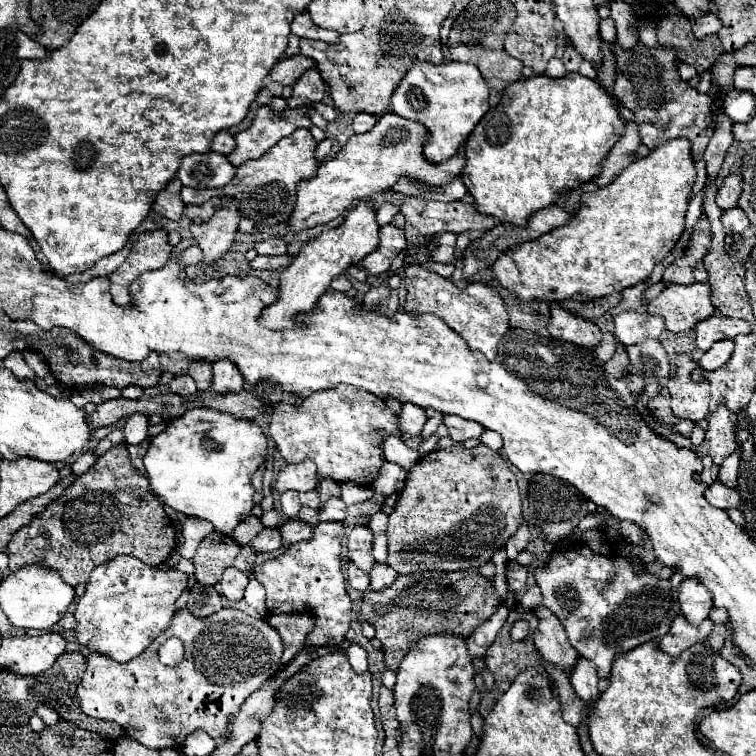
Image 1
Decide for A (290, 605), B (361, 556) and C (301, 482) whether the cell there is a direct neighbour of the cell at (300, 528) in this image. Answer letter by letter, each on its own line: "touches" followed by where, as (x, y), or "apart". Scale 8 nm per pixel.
A: touches (302, 539)
B: apart
C: apart

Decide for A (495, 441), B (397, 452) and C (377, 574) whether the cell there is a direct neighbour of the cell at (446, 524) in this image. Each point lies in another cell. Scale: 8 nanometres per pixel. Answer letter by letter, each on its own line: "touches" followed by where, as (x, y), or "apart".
A: touches (489, 447)
B: touches (415, 465)
C: touches (392, 568)

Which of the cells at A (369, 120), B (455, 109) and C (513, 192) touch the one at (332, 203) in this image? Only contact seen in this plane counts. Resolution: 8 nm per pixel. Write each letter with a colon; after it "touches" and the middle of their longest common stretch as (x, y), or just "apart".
A: touches (369, 129)
B: touches (425, 139)
C: touches (464, 159)

